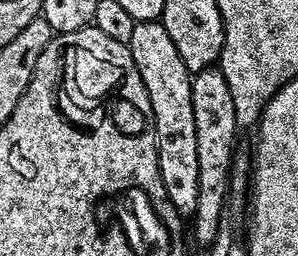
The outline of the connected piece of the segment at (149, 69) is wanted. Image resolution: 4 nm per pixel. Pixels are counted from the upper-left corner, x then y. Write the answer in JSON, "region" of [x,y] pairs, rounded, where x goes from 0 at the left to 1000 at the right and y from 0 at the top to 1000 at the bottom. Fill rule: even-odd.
{"region":[[[544,78],[453,94],[436,180],[513,434],[540,715],[554,715],[567,793],[581,793],[601,844],[638,852],[661,809],[661,496],[648,496],[644,289],[607,246],[607,215],[594,215],[594,184],[581,184],[581,152],[567,152]]]}

